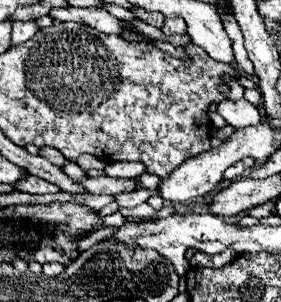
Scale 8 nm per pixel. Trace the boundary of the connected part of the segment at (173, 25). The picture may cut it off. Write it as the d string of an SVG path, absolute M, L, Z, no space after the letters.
M180 16L166 18L166 20L164 20L164 26L162 26L162 32L164 32L166 36L170 36L170 34L184 34L184 32L186 32L186 22L184 22L184 18L180 18Z

